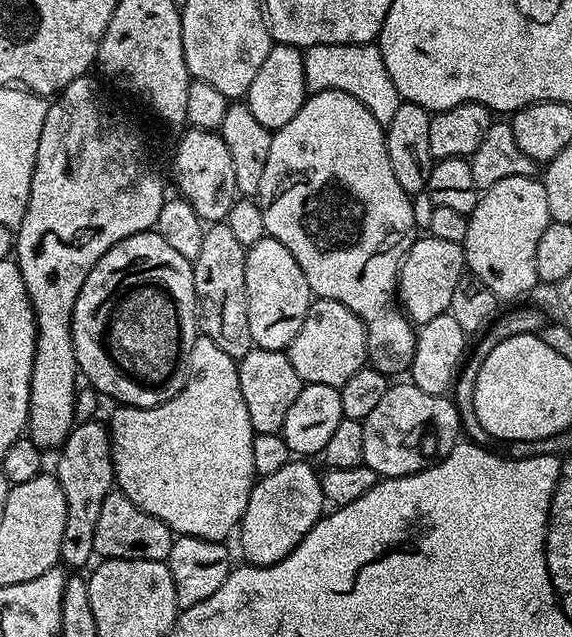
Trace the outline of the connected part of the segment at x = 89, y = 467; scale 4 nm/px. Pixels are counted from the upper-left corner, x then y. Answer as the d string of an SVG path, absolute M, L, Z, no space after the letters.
M78 421L61 443L59 453L55 477L63 488L63 500L67 500L67 524L63 528L60 561L66 567L88 567L95 558L95 524L103 509L103 500L107 500L115 486L108 429L102 423L100 426L97 422Z

